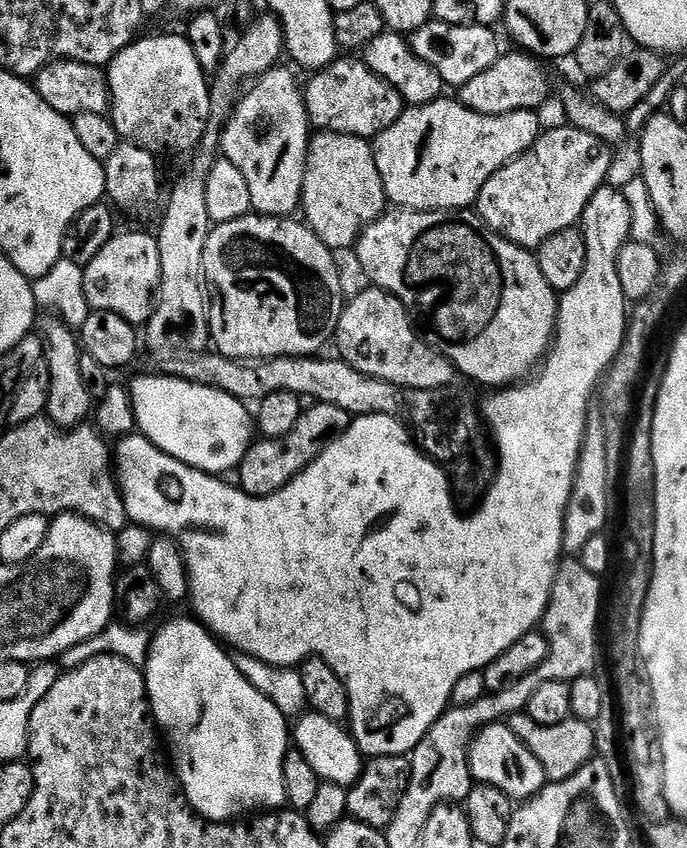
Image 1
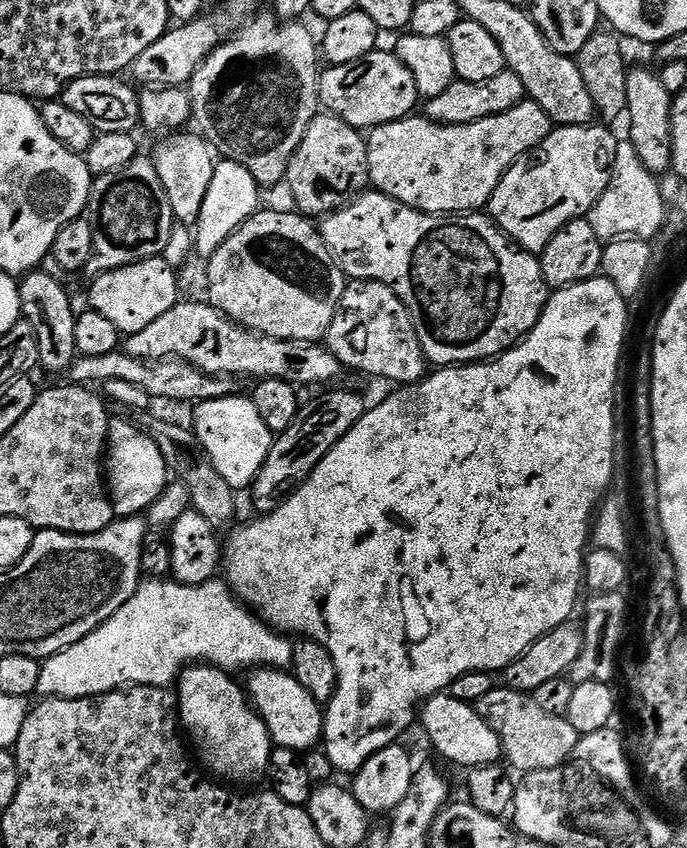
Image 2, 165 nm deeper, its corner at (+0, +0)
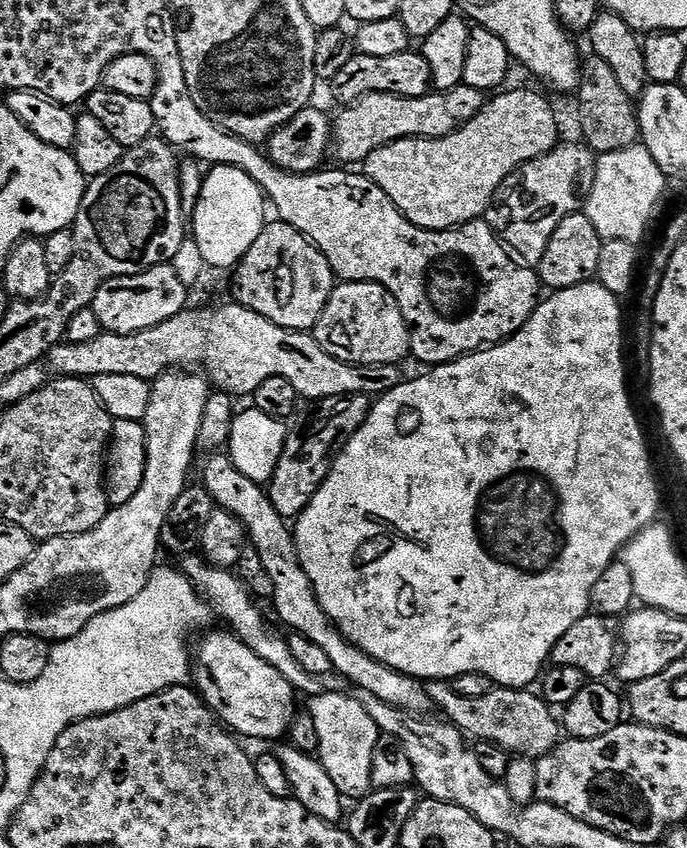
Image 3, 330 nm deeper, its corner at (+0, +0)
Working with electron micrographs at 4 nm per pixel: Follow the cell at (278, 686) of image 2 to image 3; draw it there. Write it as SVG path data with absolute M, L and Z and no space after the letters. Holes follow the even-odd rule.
M228 630L223 631L209 631L209 636L201 642L200 649L197 652L195 649L194 684L200 696L208 705L208 709L216 715L216 719L237 737L249 736L252 740L277 739L276 741L287 737L288 727L291 726L292 719L298 711L296 689L290 686L290 682L286 682L286 678L282 678L282 674L278 674L278 670L274 670L274 666L262 662L262 658L258 658L258 654L254 654L254 650L250 650L250 646L243 644L235 634Z

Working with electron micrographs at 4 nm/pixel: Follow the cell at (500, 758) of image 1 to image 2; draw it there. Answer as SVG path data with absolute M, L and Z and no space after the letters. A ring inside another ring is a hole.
M447 691L424 701L418 712L418 724L424 727L433 750L442 759L457 764L461 770L501 763L502 749L498 734L494 734L494 730L477 714L473 705L454 698Z

